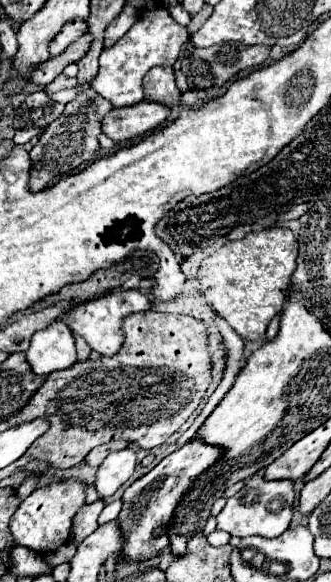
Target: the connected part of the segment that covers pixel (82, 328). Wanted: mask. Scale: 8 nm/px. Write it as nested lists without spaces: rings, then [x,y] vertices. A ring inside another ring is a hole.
[[[127,289],[127,291],[113,291],[113,293],[105,293],[101,297],[95,297],[91,301],[79,303],[73,309],[69,309],[73,323],[69,323],[69,327],[73,329],[75,335],[83,337],[93,351],[101,353],[101,355],[115,355],[119,353],[123,341],[125,341],[125,333],[123,333],[123,319],[133,315],[133,313],[145,313],[153,307],[153,301],[137,291],[137,289]]]

